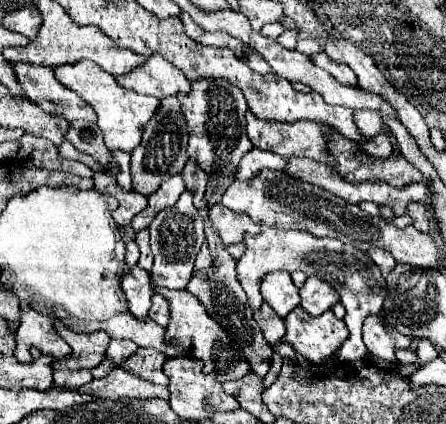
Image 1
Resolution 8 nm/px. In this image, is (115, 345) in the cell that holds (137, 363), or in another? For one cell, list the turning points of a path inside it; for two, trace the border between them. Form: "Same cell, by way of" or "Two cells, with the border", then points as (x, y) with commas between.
Two cells, with the border (119, 366), (123, 361), (126, 361), (132, 354), (135, 354), (135, 351), (139, 347)

